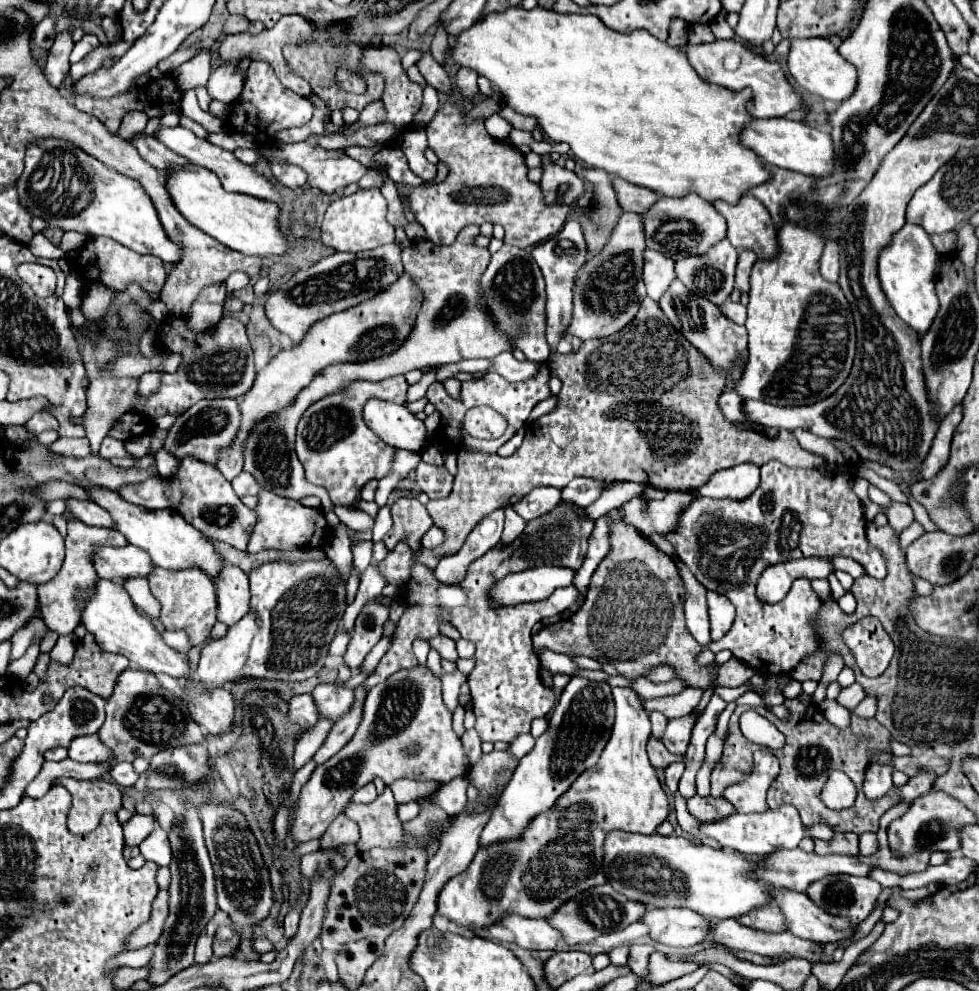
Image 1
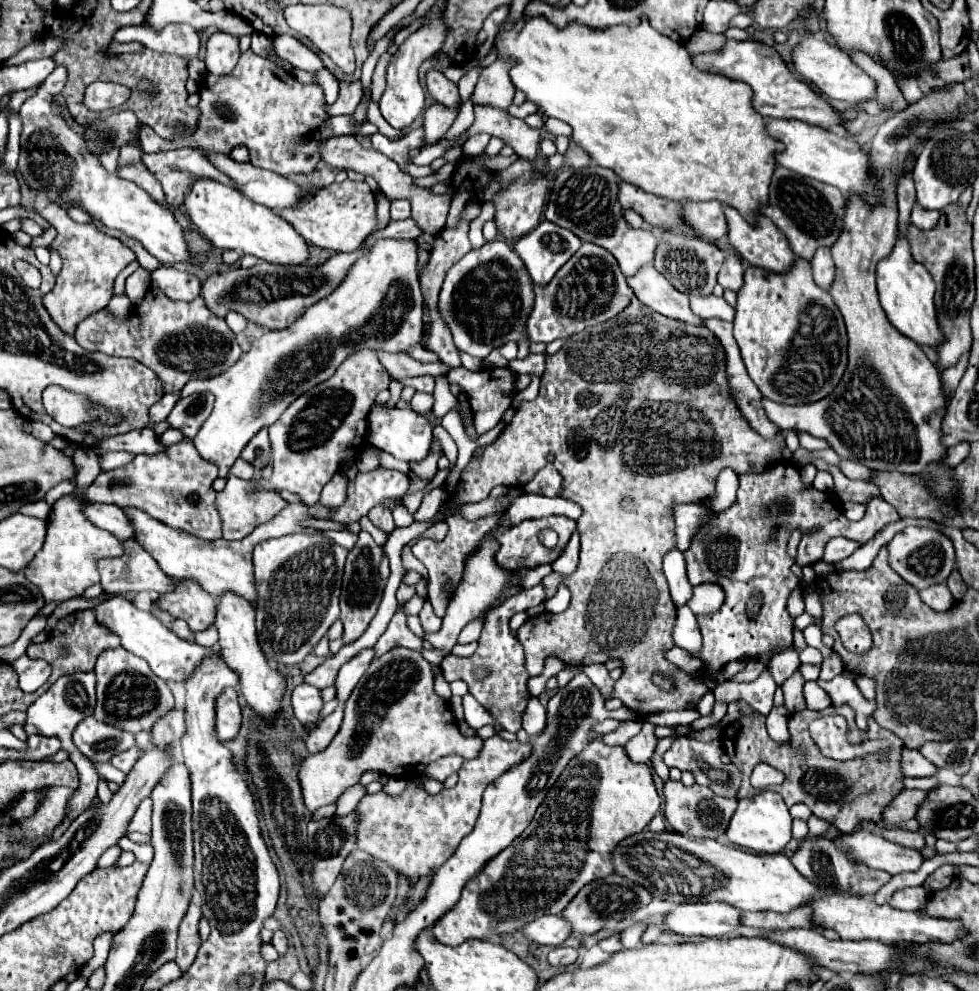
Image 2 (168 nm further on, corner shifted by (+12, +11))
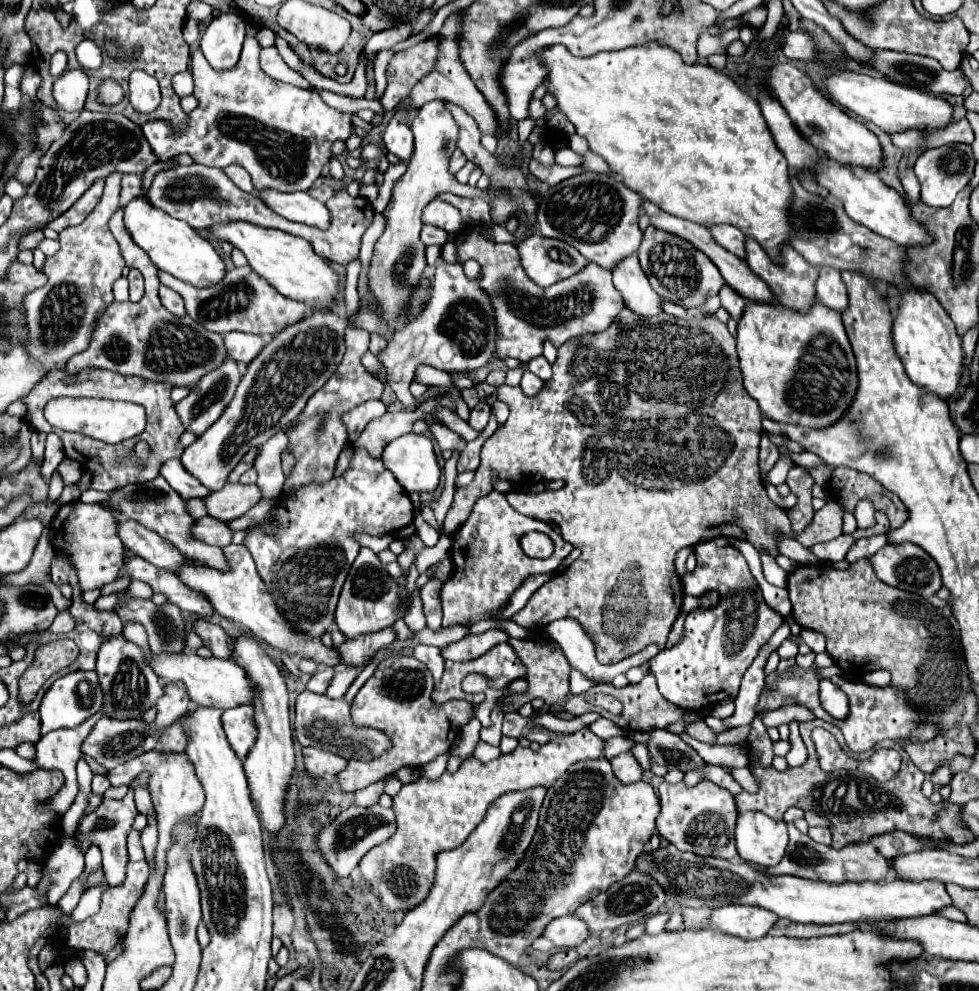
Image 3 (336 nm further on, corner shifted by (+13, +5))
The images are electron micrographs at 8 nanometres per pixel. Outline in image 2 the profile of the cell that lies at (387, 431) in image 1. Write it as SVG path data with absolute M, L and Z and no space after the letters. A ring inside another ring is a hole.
M373 405L371 413L369 413L369 427L367 427L369 441L377 449L381 449L385 453L391 453L395 459L403 459L407 463L423 461L429 455L431 441L433 441L431 429L433 427L429 425L429 421L423 415L419 415L419 413L415 413L407 407L405 409L399 409L399 407L385 409L383 405Z

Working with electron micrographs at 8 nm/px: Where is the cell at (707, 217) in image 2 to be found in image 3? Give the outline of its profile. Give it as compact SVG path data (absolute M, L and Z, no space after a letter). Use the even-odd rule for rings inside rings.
M712 225L708 229L710 229L710 233L718 245L722 245L724 249L728 249L734 255L744 259L744 239L746 237L740 233L738 227L734 227L734 225Z

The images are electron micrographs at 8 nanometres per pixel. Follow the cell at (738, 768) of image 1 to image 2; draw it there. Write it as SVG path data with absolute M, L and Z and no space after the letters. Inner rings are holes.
M739 701L741 709L749 713L741 721L729 725L723 731L723 747L725 753L731 757L735 765L743 769L743 783L737 793L737 799L753 797L759 791L751 787L749 777L751 771L757 763L767 763L775 769L779 769L785 775L785 781L781 785L775 785L775 791L783 797L785 805L791 807L795 803L805 803L815 817L831 821L839 833L851 831L857 823L861 821L873 821L879 823L883 819L883 813L887 805L905 789L903 785L903 771L901 771L901 751L903 751L903 741L893 735L891 731L881 729L873 719L871 719L871 731L883 731L883 739L889 739L893 743L891 753L885 761L879 761L877 757L867 757L867 759L853 759L853 761L831 761L817 751L811 735L809 735L809 723L821 717L821 713L815 711L799 711L791 715L789 719L789 731L791 731L791 743L789 745L777 745L771 741L765 729L765 717L757 711L753 711L747 703Z

